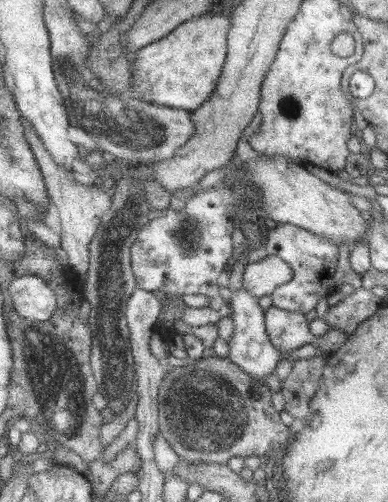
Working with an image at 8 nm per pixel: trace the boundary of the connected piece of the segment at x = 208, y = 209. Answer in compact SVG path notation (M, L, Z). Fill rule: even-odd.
M233 185L233 187L224 187L224 188L212 188L197 191L192 196L189 196L186 201L185 207L180 210L179 212L168 209L168 212L166 212L165 216L159 216L157 218L152 218L151 222L145 226L145 228L142 228L140 233L138 234L138 241L135 242L135 244L132 246L131 251L131 262L132 262L132 269L135 275L135 278L137 279L137 284L139 287L144 288L145 290L148 290L151 292L152 290L161 290L166 294L173 294L173 293L179 293L184 295L191 295L191 294L203 294L209 299L209 306L213 307L215 310L218 310L222 313L222 316L225 316L225 318L230 317L232 318L232 308L230 307L230 304L225 303L225 300L221 298L221 294L219 294L219 286L225 284L227 273L225 273L225 270L227 270L227 264L229 264L229 260L233 258L233 228L240 228L240 222L237 218L239 218L239 214L237 214L237 210L245 210L245 206L249 204L249 201L243 203L243 194L241 192L235 191L236 189L239 189L239 185ZM230 216L234 216L234 221L232 222L229 220Z

